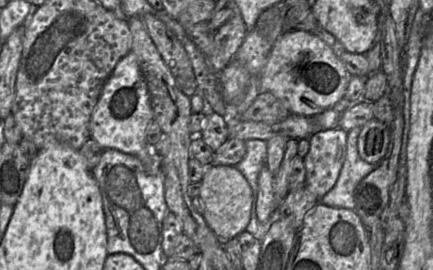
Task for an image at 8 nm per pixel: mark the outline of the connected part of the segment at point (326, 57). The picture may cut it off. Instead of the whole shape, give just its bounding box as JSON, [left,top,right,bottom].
[260,30,350,117]

